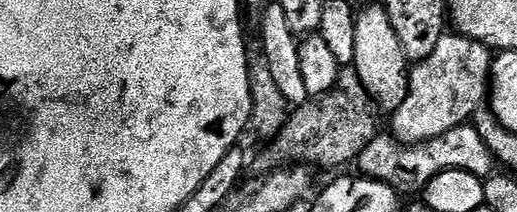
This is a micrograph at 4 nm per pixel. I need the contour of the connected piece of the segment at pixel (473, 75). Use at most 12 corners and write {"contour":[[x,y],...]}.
{"contour":[[458,33],[414,64],[394,134],[424,143],[483,103],[493,51]]}

